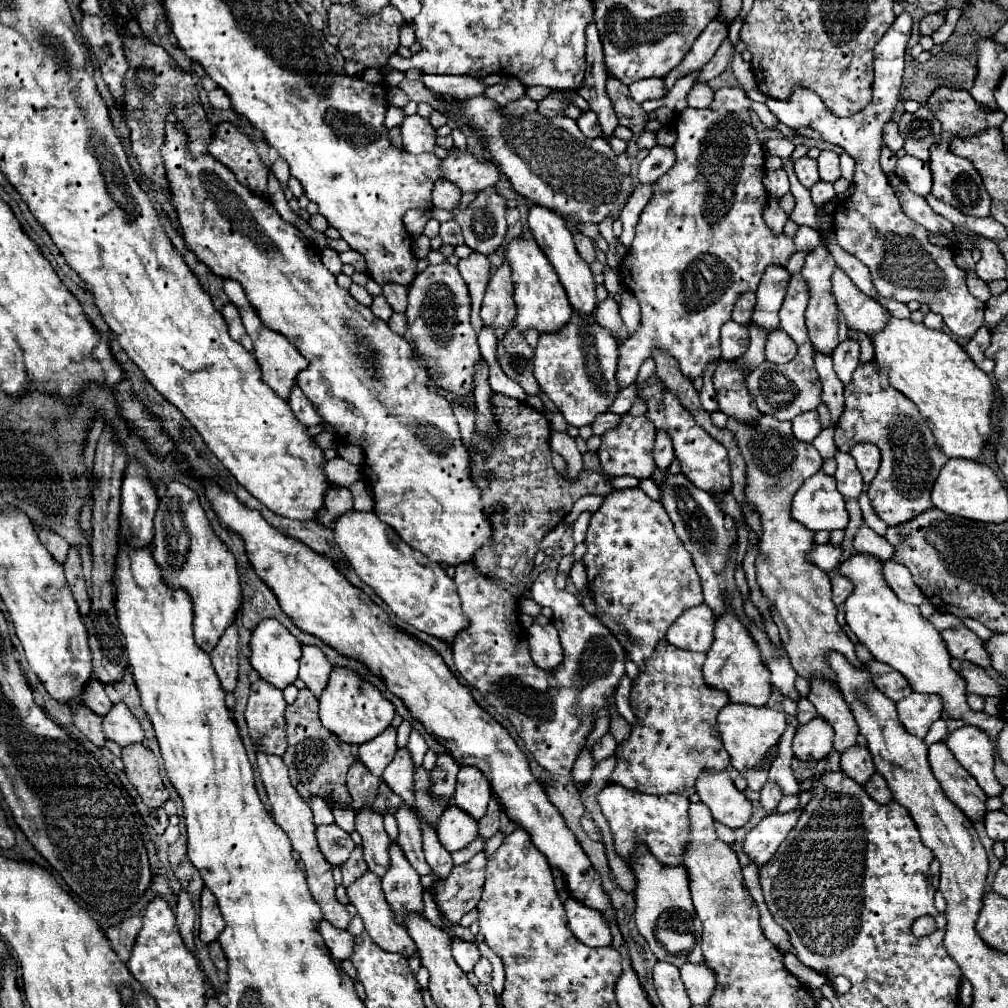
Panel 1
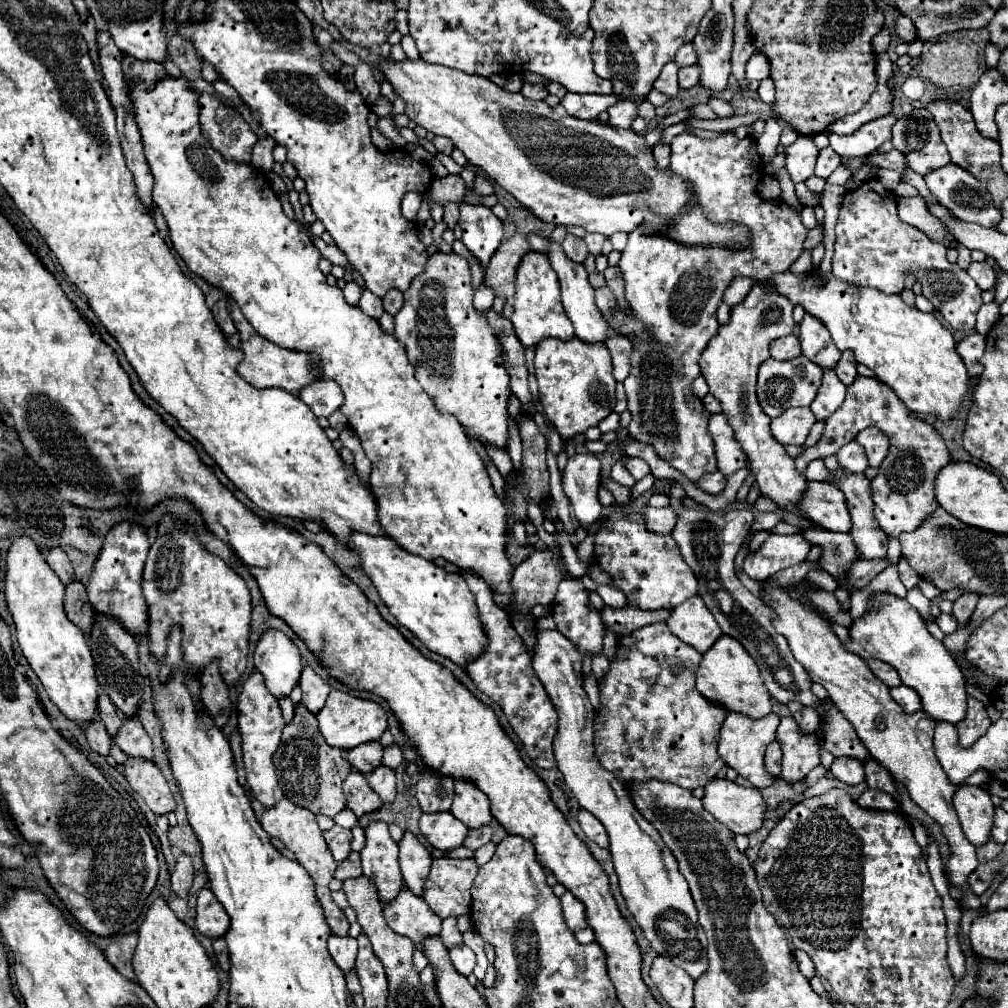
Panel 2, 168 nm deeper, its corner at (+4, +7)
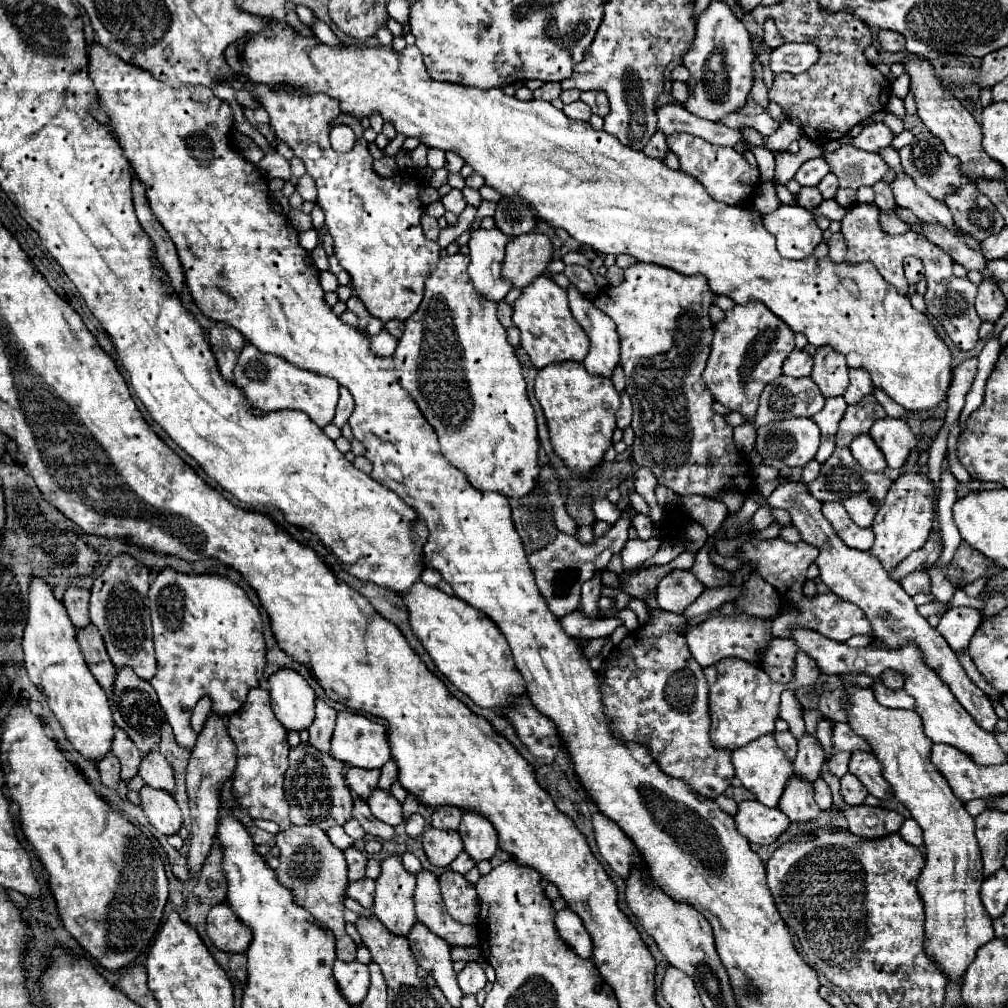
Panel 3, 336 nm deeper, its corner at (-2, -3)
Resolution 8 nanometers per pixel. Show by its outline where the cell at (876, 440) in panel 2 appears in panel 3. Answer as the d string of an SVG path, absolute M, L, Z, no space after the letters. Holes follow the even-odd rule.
M890 417L876 421L870 429L870 437L878 445L878 449L884 453L886 465L892 469L902 467L910 449L916 447L918 443L914 433L904 421L890 419Z

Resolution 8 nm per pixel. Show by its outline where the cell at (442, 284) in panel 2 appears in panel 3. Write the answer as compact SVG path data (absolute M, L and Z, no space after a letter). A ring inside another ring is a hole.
M462 253L446 255L438 261L438 267L426 279L424 299L418 311L406 319L404 335L400 337L398 349L394 353L396 375L402 387L418 403L426 421L436 429L446 459L462 473L466 473L470 483L474 483L474 487L478 487L480 491L496 491L506 497L520 499L534 491L540 475L536 417L526 395L522 365L514 353L514 347L508 345L506 329L496 317L496 303L486 305L484 297L474 289L466 271L468 263L470 259ZM448 329L454 335L456 345L448 343ZM448 351L454 351L458 359L454 355L448 357Z

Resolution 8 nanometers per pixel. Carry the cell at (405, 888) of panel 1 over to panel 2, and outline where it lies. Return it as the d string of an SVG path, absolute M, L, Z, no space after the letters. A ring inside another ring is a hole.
M406 887L398 893L394 903L384 905L386 923L392 931L412 939L416 949L424 949L424 939L440 933L442 919L432 913L424 899L410 893Z

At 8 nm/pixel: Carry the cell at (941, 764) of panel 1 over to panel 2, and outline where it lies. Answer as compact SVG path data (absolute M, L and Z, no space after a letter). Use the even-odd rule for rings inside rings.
M958 785L954 807L956 807L956 813L960 817L960 823L968 841L976 843L976 847L986 845L990 839L992 813L994 813L990 795L982 791L980 787Z

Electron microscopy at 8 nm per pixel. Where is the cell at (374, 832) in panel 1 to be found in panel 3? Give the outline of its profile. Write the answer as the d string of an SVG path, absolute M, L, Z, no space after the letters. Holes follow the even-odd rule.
M394 853L380 861L380 875L376 879L372 913L394 935L408 935L410 927L416 923L412 901L414 887L416 877L404 869L400 855Z

